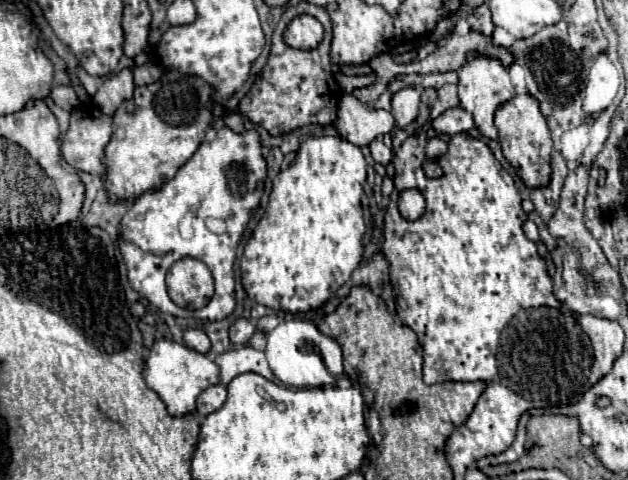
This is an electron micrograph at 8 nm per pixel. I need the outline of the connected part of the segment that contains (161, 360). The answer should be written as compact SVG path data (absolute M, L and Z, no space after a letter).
M156 340L150 356L146 358L144 378L146 384L164 400L170 416L186 416L196 412L196 398L208 388L220 382L220 368L204 354L176 344L172 340Z

